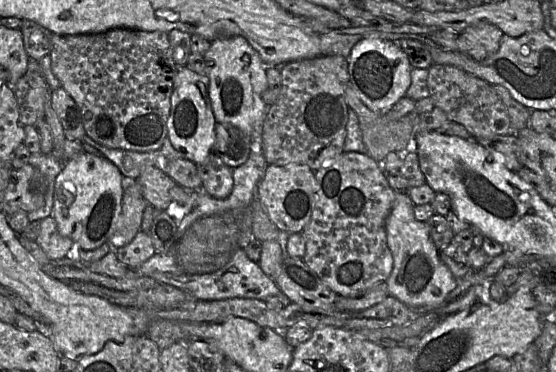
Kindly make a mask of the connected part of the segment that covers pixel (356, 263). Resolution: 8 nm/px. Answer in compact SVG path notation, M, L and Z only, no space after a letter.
M343 152L314 173L316 200L310 221L302 231L305 240L303 261L337 295L355 297L385 282L393 269L394 259L387 245L386 220L398 191L388 184L381 163L363 153Z

